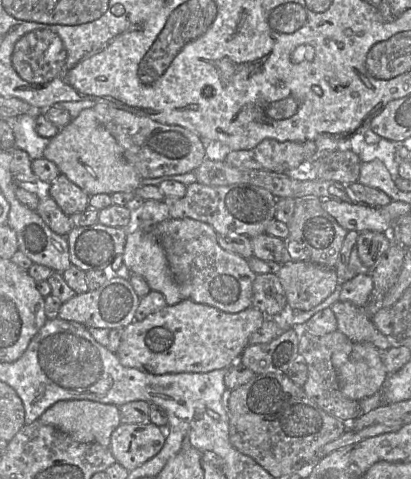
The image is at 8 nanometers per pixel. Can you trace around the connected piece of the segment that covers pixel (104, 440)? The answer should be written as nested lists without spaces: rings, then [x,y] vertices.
[[[91,400],[58,401],[39,418],[82,443],[109,447],[111,435],[122,423],[116,405]]]

